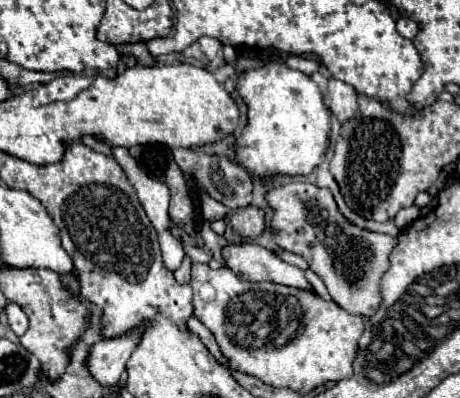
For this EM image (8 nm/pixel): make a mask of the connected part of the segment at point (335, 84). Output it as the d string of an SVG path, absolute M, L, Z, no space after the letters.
M330 77L328 81L328 97L330 97L330 111L338 117L340 123L354 117L358 111L358 95L356 89L344 81Z

